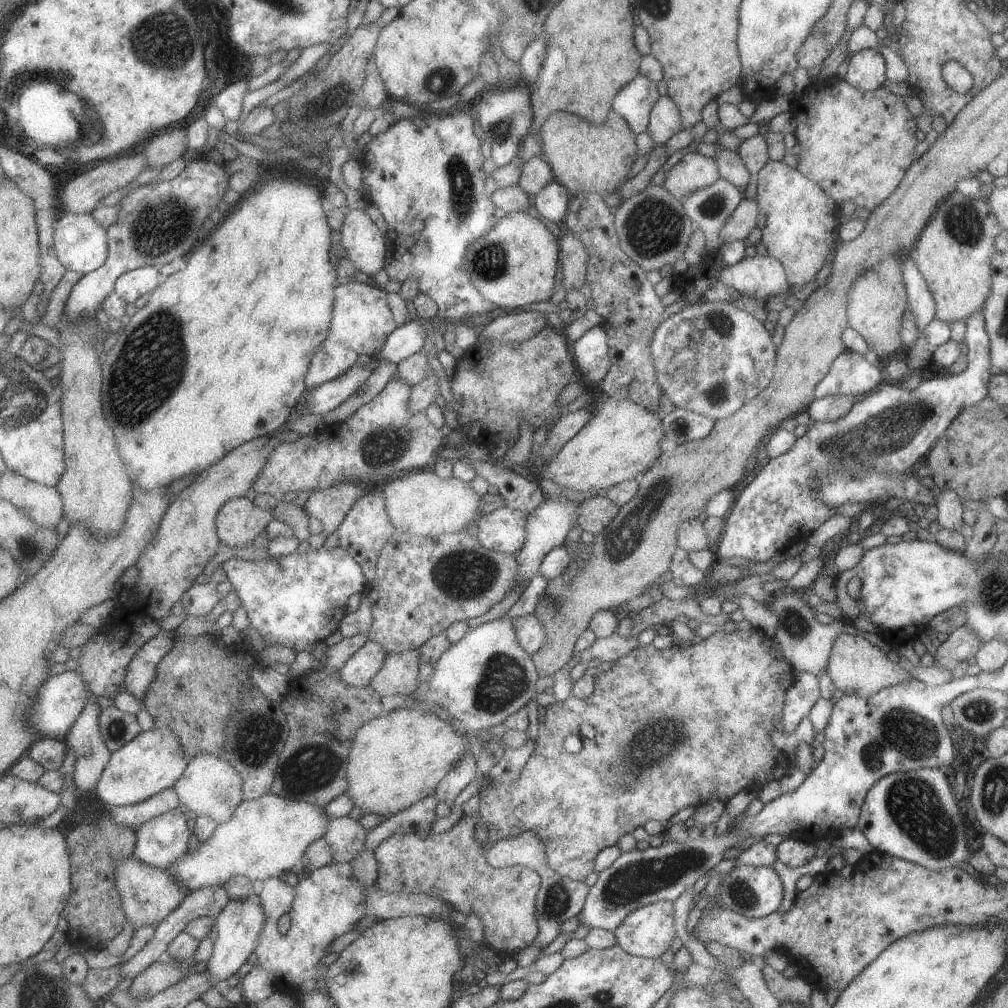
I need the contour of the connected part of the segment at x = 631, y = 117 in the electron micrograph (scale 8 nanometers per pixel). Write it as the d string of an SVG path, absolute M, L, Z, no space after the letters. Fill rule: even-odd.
M639 75L620 90L615 99L615 112L627 120L636 134L644 133L649 126L652 108L659 98L656 82Z

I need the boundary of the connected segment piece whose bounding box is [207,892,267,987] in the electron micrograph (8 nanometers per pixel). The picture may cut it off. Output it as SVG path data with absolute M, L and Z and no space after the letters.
M260 892L250 899L231 901L217 920L219 935L215 942L215 951L208 961L207 970L213 984L223 987L231 976L240 972L240 968L248 962L248 958L257 953L264 930L267 928L267 912L264 911Z

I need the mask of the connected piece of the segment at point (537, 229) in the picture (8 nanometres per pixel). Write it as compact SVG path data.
M510 213L497 222L492 234L472 244L467 254L467 272L489 302L518 311L552 300L556 294L561 242L542 221L529 213Z

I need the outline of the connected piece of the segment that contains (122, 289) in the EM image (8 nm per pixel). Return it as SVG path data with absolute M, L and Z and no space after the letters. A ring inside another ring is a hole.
M154 265L124 274L117 283L117 292L127 302L137 303L150 297L164 282L160 268Z

